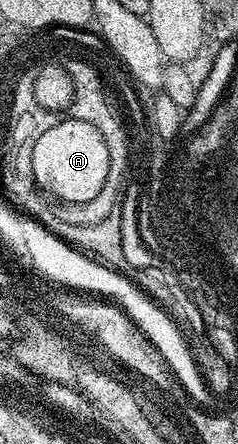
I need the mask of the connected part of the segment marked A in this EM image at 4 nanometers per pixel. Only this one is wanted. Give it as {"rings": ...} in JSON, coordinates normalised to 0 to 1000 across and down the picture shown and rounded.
{"rings":[[[277,266],[252,270],[231,286],[206,288],[185,306],[168,306],[139,345],[134,372],[147,381],[147,401],[181,430],[210,437],[218,432],[277,455],[378,455],[391,446],[408,448],[437,423],[458,378],[458,329],[450,315],[429,311],[424,297],[374,275],[353,268]]]}

